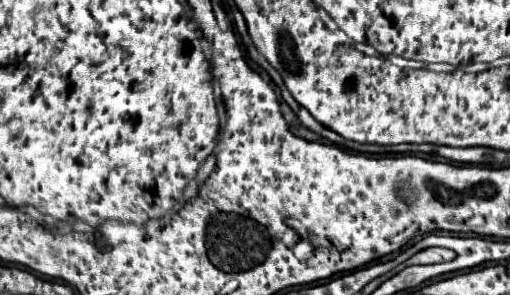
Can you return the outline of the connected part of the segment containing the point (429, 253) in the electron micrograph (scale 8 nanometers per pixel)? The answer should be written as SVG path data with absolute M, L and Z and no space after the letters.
M426 248L416 254L416 264L440 264L440 262L450 262L456 258L454 250L448 248Z

